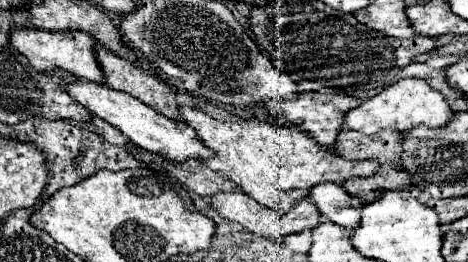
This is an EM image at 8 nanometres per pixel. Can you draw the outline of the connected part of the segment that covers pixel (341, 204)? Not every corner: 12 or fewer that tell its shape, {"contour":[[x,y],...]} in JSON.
{"contour":[[332,182],[310,190],[324,220],[358,226],[362,202]]}

